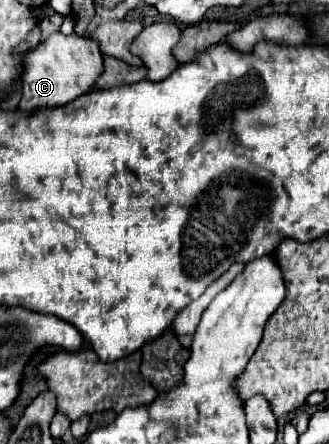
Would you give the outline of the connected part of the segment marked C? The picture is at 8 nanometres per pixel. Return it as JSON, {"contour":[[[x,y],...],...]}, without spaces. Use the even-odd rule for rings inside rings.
{"contour":[[[51,34],[37,48],[25,54],[25,76],[23,76],[23,96],[19,110],[33,112],[37,108],[57,108],[73,102],[91,90],[95,80],[103,72],[99,44],[77,34]]]}

